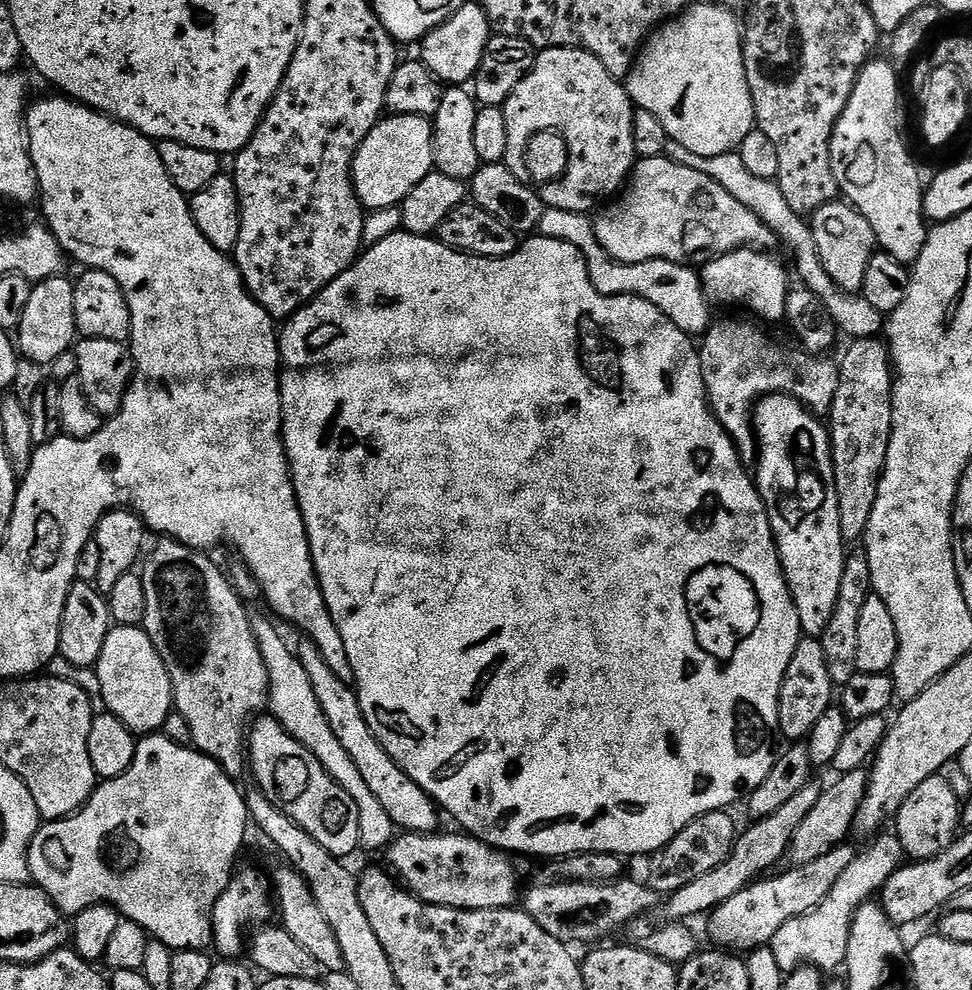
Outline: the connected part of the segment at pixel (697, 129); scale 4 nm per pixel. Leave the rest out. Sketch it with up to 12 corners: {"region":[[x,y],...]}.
{"region":[[733,13],[657,27],[626,77],[633,105],[712,160],[756,128]]}

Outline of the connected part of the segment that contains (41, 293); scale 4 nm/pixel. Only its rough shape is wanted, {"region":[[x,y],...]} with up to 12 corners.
{"region":[[39,281],[14,343],[51,366],[73,351],[75,283]]}

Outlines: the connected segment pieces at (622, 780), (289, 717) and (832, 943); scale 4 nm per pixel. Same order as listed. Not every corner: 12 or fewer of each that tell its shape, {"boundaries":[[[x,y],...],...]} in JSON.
{"boundaries":[[[403,230],[283,325],[366,722],[655,854],[802,639],[658,306]],[[268,620],[252,633],[270,715],[354,798],[360,848],[398,835],[338,742],[310,674]],[[895,831],[855,853],[770,947],[784,974],[847,961],[854,914],[906,860]]]}

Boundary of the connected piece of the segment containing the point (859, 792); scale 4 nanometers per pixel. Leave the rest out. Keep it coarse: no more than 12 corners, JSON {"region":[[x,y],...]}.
{"region":[[864,768],[837,775],[794,830],[789,865],[849,839],[868,789]]}

